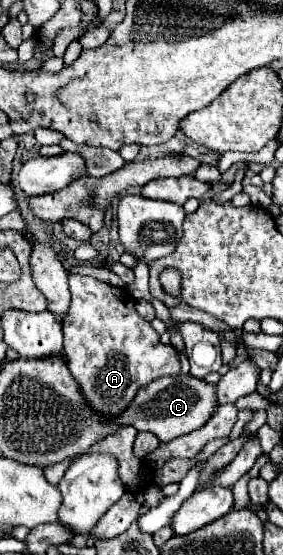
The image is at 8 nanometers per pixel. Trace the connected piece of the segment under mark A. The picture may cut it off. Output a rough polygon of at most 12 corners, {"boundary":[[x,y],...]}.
{"boundary":[[69,274],[63,352],[91,410],[181,372],[127,290]]}

